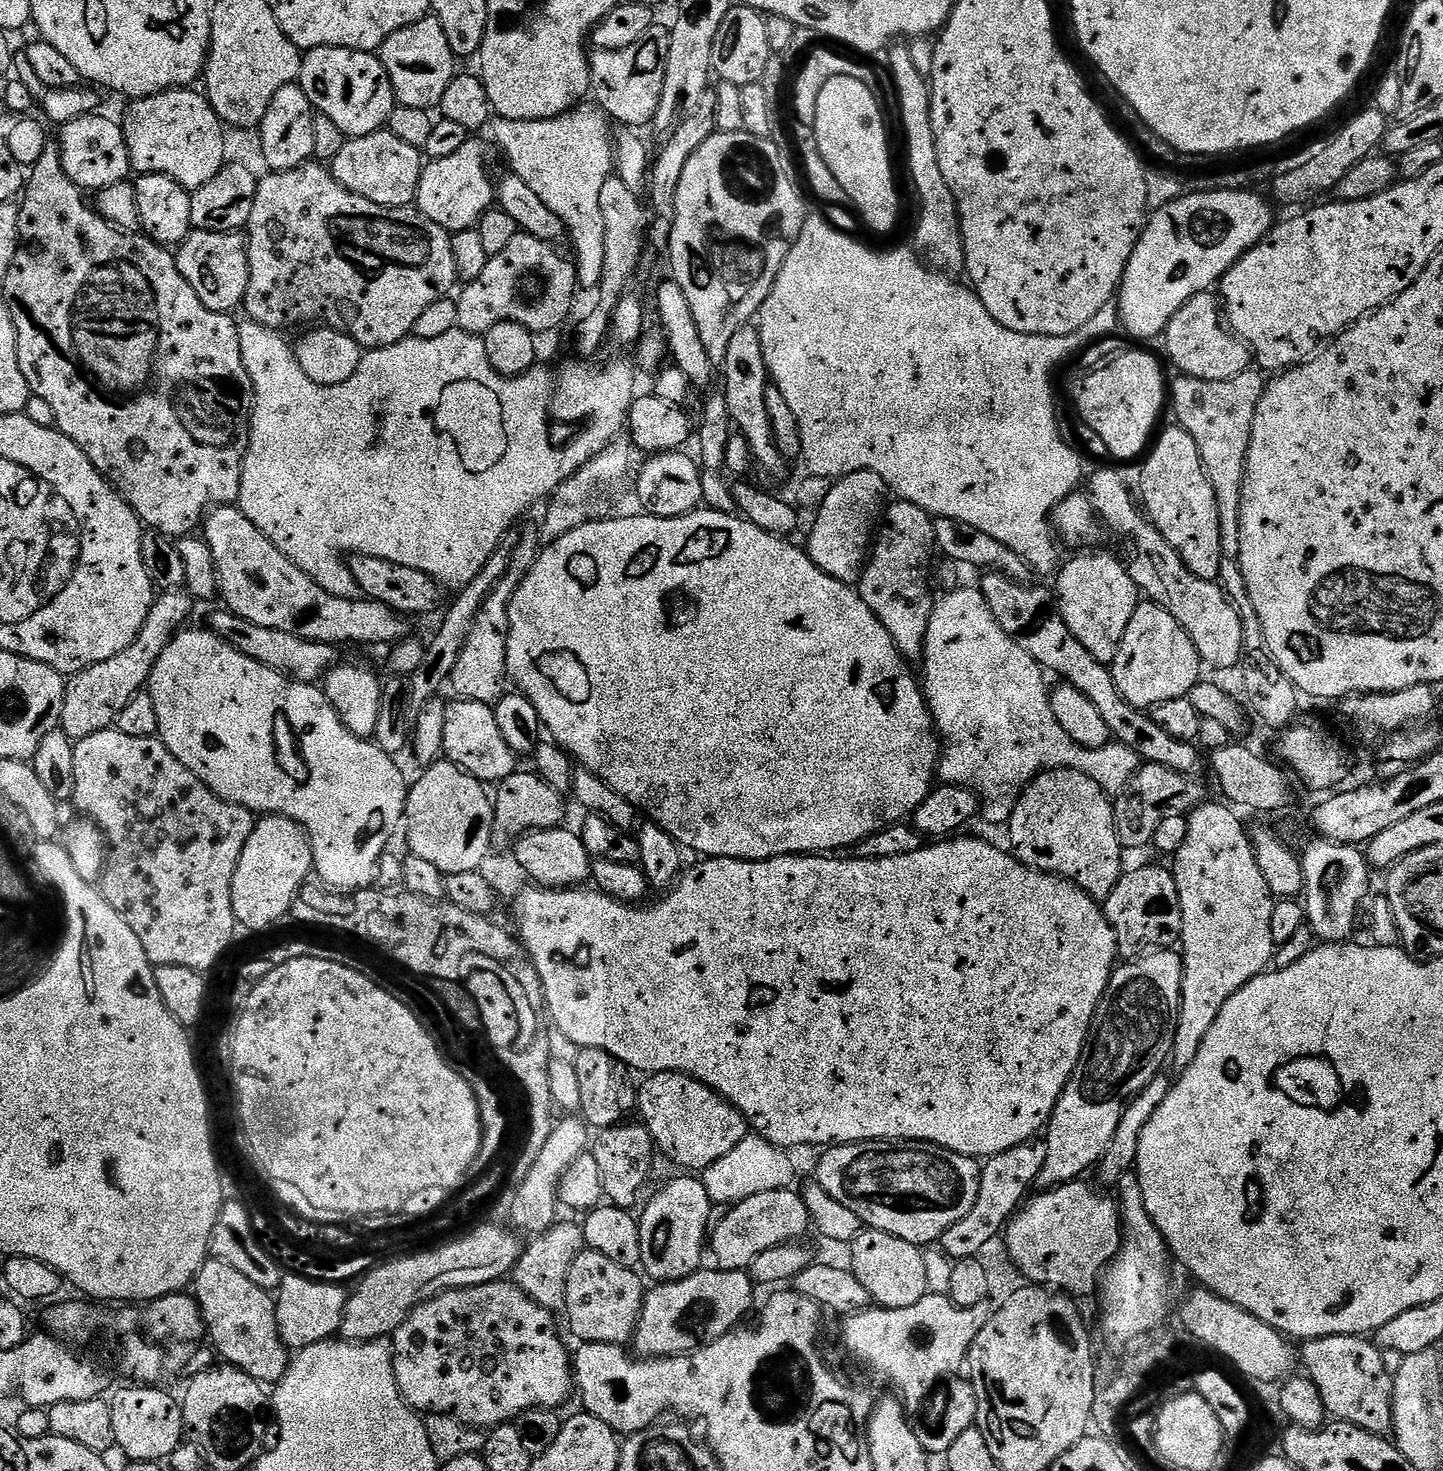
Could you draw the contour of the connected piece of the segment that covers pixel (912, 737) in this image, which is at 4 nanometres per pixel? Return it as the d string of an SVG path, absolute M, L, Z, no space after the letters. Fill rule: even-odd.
M697 510L697 511L694 511L694 512L688 512L688 513L686 513L686 515L684 515L684 516L675 516L675 517L674 517L674 518L662 518L662 517L661 517L661 516L649 516L649 515L647 515L647 514L639 514L639 515L640 515L640 516L620 516L620 517L618 517L618 518L617 518L617 520L612 520L612 519L613 519L613 518L605 518L605 519L602 519L602 520L592 520L592 521L591 521L591 522L590 522L590 523L588 523L588 524L583 524L583 525L582 525L582 526L578 526L578 527L577 527L577 528L575 528L575 529L574 529L574 530L570 530L570 534L566 534L566 535L565 535L565 536L563 536L563 537L562 537L562 538L558 538L558 539L557 539L557 540L554 540L554 541L551 541L551 543L549 543L549 544L548 544L548 545L547 545L547 547L545 547L545 548L544 548L544 549L543 549L543 551L541 551L541 553L540 553L540 556L539 556L539 558L538 558L538 559L536 559L536 561L535 561L535 562L534 562L534 566L533 566L533 567L532 567L532 568L529 568L529 570L528 570L528 572L527 572L527 573L526 573L526 574L525 574L525 576L524 576L524 580L523 580L523 581L522 581L522 582L521 582L521 583L520 583L520 585L519 585L519 586L518 586L518 590L517 590L517 591L516 591L516 593L515 593L515 594L514 594L514 595L512 595L512 598L511 598L511 600L509 600L509 601L508 601L508 619L507 619L507 621L506 621L506 639L505 639L505 642L504 642L504 665L506 665L506 667L507 667L507 668L508 668L508 676L509 676L509 677L510 677L510 680L511 680L511 683L512 683L512 680L513 680L513 682L514 682L514 683L516 683L516 684L517 684L517 686L515 686L515 687L516 687L516 688L517 688L517 689L518 689L518 692L519 692L519 693L520 693L520 694L522 694L522 695L524 695L524 696L525 696L525 697L526 697L526 699L529 699L529 700L530 700L530 702L532 702L532 703L533 703L533 706L534 706L534 708L535 708L535 710L536 710L536 711L537 711L537 714L538 714L538 718L539 718L539 719L540 719L540 722L541 722L541 725L543 725L543 727L544 727L544 728L545 728L545 729L546 729L546 732L549 732L549 734L550 734L550 735L552 735L552 736L553 736L553 737L552 737L552 736L549 736L549 737L551 737L551 739L552 739L552 740L553 740L553 741L554 741L554 743L555 743L555 745L556 745L556 746L557 746L557 747L559 747L559 748L560 748L560 749L563 749L563 750L564 750L564 752L566 752L566 753L567 753L567 754L568 754L568 756L569 756L569 757L571 757L571 759L572 759L572 760L573 760L573 761L575 761L575 763L576 763L576 764L577 764L577 765L579 765L579 767L580 767L580 768L581 768L581 769L583 769L583 771L585 771L585 772L592 772L592 773L594 773L594 774L595 774L595 776L597 776L597 777L598 777L598 778L602 778L602 782L606 782L606 783L607 783L607 784L609 784L609 785L610 785L610 787L612 787L612 789L614 789L614 790L615 790L615 792L617 792L617 793L618 793L618 794L622 794L622 798L626 798L626 799L627 799L627 800L629 800L629 801L630 801L630 802L631 802L631 803L632 803L632 805L633 805L633 806L635 806L635 807L636 807L636 809L638 809L638 810L639 810L639 811L640 811L640 812L641 812L641 813L643 813L643 815L644 815L644 812L645 812L645 814L646 814L646 815L648 815L648 816L645 816L645 817L647 817L647 819L648 819L648 820L649 820L649 821L651 821L651 823L653 823L653 824L657 824L657 825L658 825L658 826L662 826L662 830L666 830L666 834L670 834L670 835L671 835L671 836L673 836L673 837L674 837L674 838L675 838L675 840L676 840L676 842L677 842L677 844L679 844L679 845L680 845L680 847L681 847L681 849L684 849L684 850L687 850L687 851L688 851L688 848L689 848L689 850L690 850L690 851L692 851L692 852L697 852L697 854L698 854L698 856L697 856L697 857L700 857L700 858L711 858L711 859L714 859L714 860L717 860L717 859L718 859L718 858L734 858L734 859L735 859L735 860L769 860L769 859L770 859L770 858L778 858L778 857L779 857L779 856L807 856L807 855L809 855L809 854L832 854L832 853L835 853L835 851L834 851L834 850L835 850L835 848L852 848L852 849L855 849L855 848L856 848L856 847L857 847L857 846L858 846L858 845L859 845L859 844L860 844L860 843L862 843L862 842L863 842L863 841L864 841L864 840L865 840L865 839L866 839L866 838L870 838L870 834L874 834L874 833L875 833L875 832L880 832L880 831L882 831L882 830L883 830L883 828L889 828L889 827L890 827L890 826L891 826L891 824L899 824L899 823L901 823L901 822L904 822L904 821L907 821L907 820L908 820L908 819L909 819L909 817L911 817L911 815L912 815L912 813L914 813L914 812L916 812L916 811L917 811L917 810L918 810L918 806L922 806L922 802L923 802L923 801L924 801L924 800L925 800L925 798L927 798L927 797L928 797L928 795L929 795L929 794L931 794L931 792L932 792L932 790L933 790L933 787L934 787L934 781L935 781L935 780L936 780L936 779L937 779L937 776L938 776L938 737L937 737L937 735L936 735L936 733L935 733L935 731L934 731L934 729L933 729L933 727L932 727L932 716L931 716L931 715L930 715L930 713L929 713L929 712L928 712L928 702L927 702L927 700L925 700L925 698L924 698L924 690L923 690L923 687L922 687L922 684L921 684L921 681L920 681L920 680L919 680L919 679L918 679L918 676L917 676L917 673L916 673L916 676L915 676L915 674L914 674L914 673L912 673L912 672L911 672L911 670L910 670L910 669L908 669L908 668L907 668L907 666L906 666L906 665L904 665L904 664L907 664L907 663L906 663L906 657L905 657L905 656L903 656L903 654L902 654L902 653L901 653L901 652L900 652L900 651L899 651L899 650L898 650L898 646L894 646L894 638L890 638L890 634L886 634L886 626L882 626L882 622L878 622L878 618L877 618L877 617L876 617L876 616L875 616L875 615L874 615L874 614L873 614L873 613L872 613L872 611L871 611L871 610L870 610L870 608L869 608L869 607L868 607L868 606L866 606L866 604L865 604L865 603L864 603L864 602L862 602L862 598L861 598L861 597L860 597L860 593L859 593L859 591L857 591L857 589L856 589L856 588L855 588L855 587L852 587L852 586L849 586L849 585L846 585L846 584L843 584L843 583L842 583L842 582L838 582L838 581L837 581L837 580L835 580L835 579L834 579L834 578L830 578L830 574L826 574L826 573L825 573L825 572L823 572L823 570L821 570L821 569L820 569L820 568L819 568L819 567L818 567L818 565L816 565L816 563L814 563L814 561L813 561L813 560L812 560L812 559L810 559L810 558L809 558L809 556L808 556L808 553L807 553L807 551L805 551L805 549L804 549L804 548L803 548L803 547L800 547L800 548L795 548L795 546L794 546L794 545L792 545L792 544L788 544L788 543L792 543L792 542L789 542L789 541L788 541L788 540L787 540L787 539L784 539L784 538L781 538L781 537L778 537L778 536L772 536L772 535L770 535L770 534L769 534L769 533L768 533L768 532L767 532L767 531L766 531L766 530L762 530L762 529L761 529L761 528L759 528L759 527L758 527L758 526L754 526L754 525L753 525L753 524L751 524L751 523L750 523L750 522L749 522L749 520L745 520L745 519L743 519L743 518L741 518L741 517L740 517L740 516L739 516L739 515L736 515L736 514L729 514L729 513L727 513L727 512L713 512L713 511L711 511L711 510Z

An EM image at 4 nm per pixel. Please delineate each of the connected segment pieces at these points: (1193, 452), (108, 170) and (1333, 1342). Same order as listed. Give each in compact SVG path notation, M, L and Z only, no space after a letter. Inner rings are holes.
M1171 427L1155 437L1150 451L1143 457L1144 469L1140 472L1138 496L1148 519L1162 534L1162 538L1166 538L1166 542L1178 550L1178 558L1186 562L1190 574L1198 574L1198 578L1203 580L1219 581L1222 570L1222 534L1218 522L1218 498L1214 498L1214 486L1210 486L1206 478L1206 470L1202 466L1198 446L1194 446L1194 438L1190 438L1184 428Z
M100 115L74 118L59 129L58 143L62 166L70 182L77 184L81 190L99 190L106 186L114 186L118 182L128 180L132 172L123 127L117 121L115 124L110 117Z
M1327 1336L1326 1338L1318 1338L1317 1340L1305 1340L1303 1341L1301 1350L1298 1352L1298 1360L1304 1363L1303 1371L1314 1382L1314 1386L1318 1386L1318 1394L1322 1394L1322 1402L1326 1406L1329 1417L1335 1418L1337 1421L1353 1424L1358 1426L1362 1430L1367 1432L1373 1432L1375 1436L1384 1436L1392 1431L1392 1381L1393 1373L1386 1370L1386 1366L1383 1365L1382 1351L1371 1339L1363 1336Z

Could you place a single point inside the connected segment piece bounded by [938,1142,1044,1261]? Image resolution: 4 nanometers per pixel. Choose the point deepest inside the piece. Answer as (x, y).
(1004, 1179)

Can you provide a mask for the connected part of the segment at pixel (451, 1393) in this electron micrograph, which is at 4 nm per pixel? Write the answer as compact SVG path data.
M507 1279L495 1280L489 1284L483 1284L482 1286L474 1286L473 1288L453 1288L451 1292L441 1292L440 1295L436 1296L433 1300L425 1300L423 1304L419 1304L418 1307L413 1308L409 1312L408 1317L400 1323L399 1328L392 1333L390 1337L390 1347L392 1349L392 1365L394 1366L394 1374L396 1375L396 1385L400 1388L400 1395L404 1397L404 1400L408 1404L408 1407L415 1410L420 1414L429 1414L429 1413L444 1413L447 1416L452 1416L454 1419L459 1420L465 1425L469 1425L475 1429L479 1430L491 1430L496 1427L497 1424L507 1424L509 1422L515 1421L516 1417L520 1413L530 1410L531 1408L550 1408L553 1410L559 1409L561 1406L560 1403L567 1398L568 1395L573 1395L574 1392L574 1364L570 1359L570 1352L567 1352L564 1349L564 1344L560 1341L560 1332L556 1329L556 1324L554 1321L553 1313L544 1309L536 1301L532 1301L530 1297L522 1291L522 1289L516 1287L512 1282L509 1282Z

